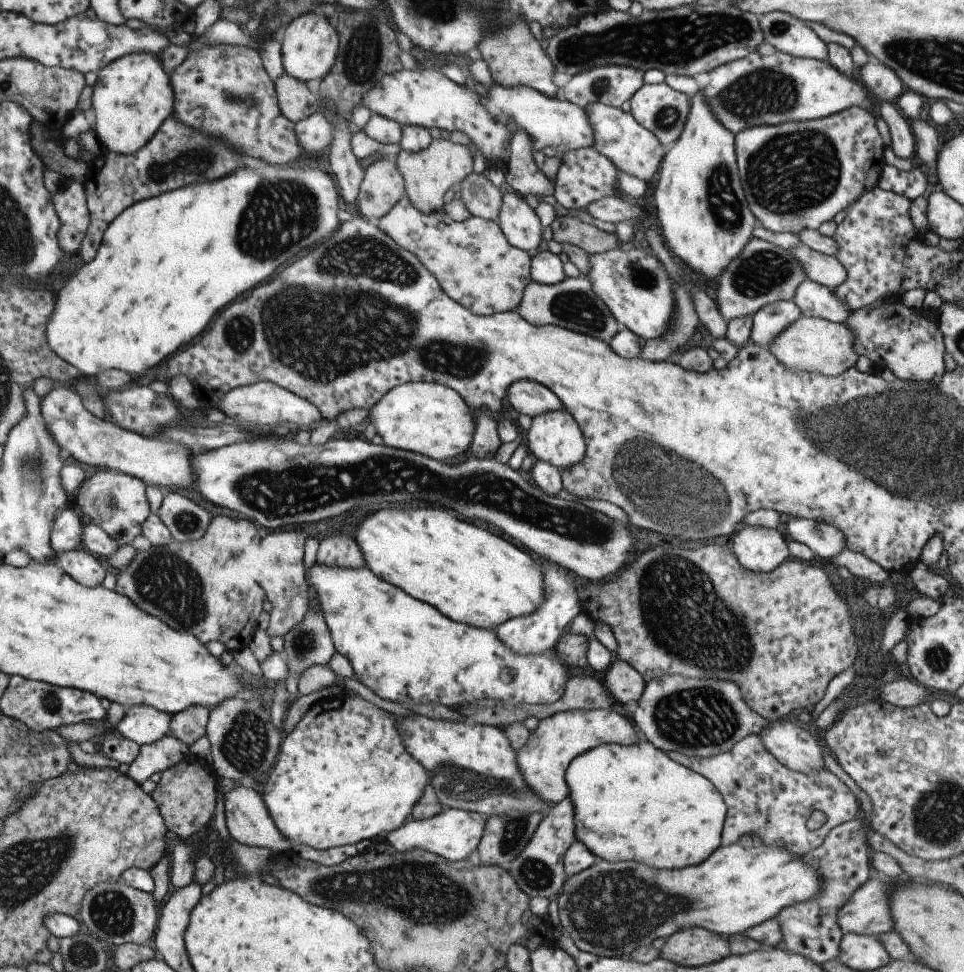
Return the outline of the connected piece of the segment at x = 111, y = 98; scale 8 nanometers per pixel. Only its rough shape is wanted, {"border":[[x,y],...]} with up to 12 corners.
{"border":[[157,55],[95,73],[90,115],[102,148],[132,155],[172,116]]}

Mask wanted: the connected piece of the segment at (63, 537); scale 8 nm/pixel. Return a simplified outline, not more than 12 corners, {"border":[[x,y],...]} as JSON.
{"border":[[71,509],[55,516],[49,537],[55,556],[82,548],[87,520]]}

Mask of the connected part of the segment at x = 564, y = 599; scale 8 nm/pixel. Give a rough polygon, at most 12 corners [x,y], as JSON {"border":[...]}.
{"border":[[544,559],[544,601],[495,638],[514,655],[553,649],[581,603],[578,578]]}

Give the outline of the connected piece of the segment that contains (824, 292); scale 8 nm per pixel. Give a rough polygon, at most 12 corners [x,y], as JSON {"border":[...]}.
{"border":[[801,279],[791,301],[801,315],[841,323],[846,309],[826,286]]}

